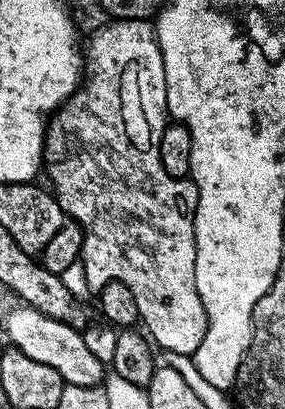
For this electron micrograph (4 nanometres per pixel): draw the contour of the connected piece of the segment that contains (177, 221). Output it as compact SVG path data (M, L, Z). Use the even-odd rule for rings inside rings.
M111 19L110 24L98 28L90 36L90 45L84 48L84 83L74 95L63 102L50 118L46 126L46 145L42 148L42 159L44 161L44 176L54 183L53 195L59 206L73 223L80 225L84 233L82 243L81 263L84 266L84 275L88 278L88 286L91 293L97 294L108 286L108 282L119 280L136 294L136 306L141 323L146 323L145 331L149 339L159 349L166 352L175 352L178 356L193 357L194 351L200 346L200 342L206 333L206 311L204 302L200 302L200 294L196 290L196 238L194 237L194 215L198 205L198 191L193 180L170 176L168 170L160 162L160 138L164 134L168 123L166 110L166 83L164 82L164 58L160 54L156 28L148 20L116 20Z

